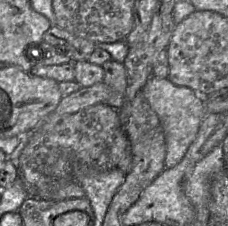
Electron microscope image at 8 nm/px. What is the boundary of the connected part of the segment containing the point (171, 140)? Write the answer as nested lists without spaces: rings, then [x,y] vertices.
[[[155,76],[146,82],[142,95],[159,117],[166,142],[165,166],[172,168],[181,162],[196,138],[200,123],[206,115],[205,99],[189,88],[176,86],[167,78]]]

